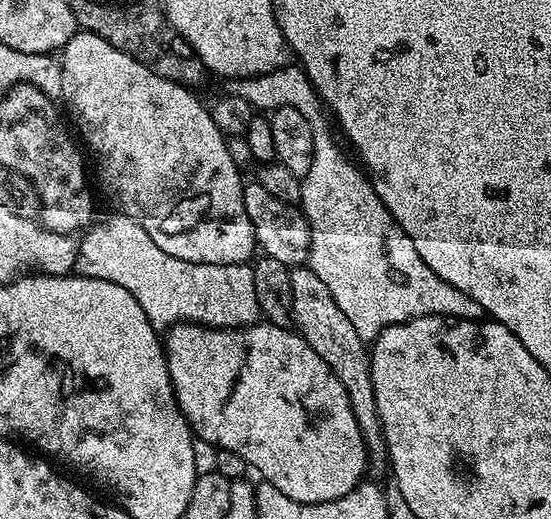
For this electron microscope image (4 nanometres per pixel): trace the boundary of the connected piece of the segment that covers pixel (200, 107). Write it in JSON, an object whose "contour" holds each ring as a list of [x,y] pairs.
{"contour":[[[78,30],[77,34],[67,41],[67,45],[60,52],[59,62],[62,71],[62,93],[60,98],[69,106],[75,122],[81,126],[80,138],[89,145],[97,157],[97,179],[101,187],[113,198],[113,203],[118,212],[135,223],[141,223],[143,229],[147,229],[147,235],[151,237],[153,246],[163,249],[165,253],[171,253],[171,257],[179,257],[188,263],[210,263],[211,265],[227,265],[232,268],[236,263],[248,264],[254,258],[253,250],[257,247],[259,233],[253,228],[253,222],[249,216],[247,206],[247,194],[241,188],[241,175],[233,168],[233,155],[229,152],[226,136],[221,134],[215,121],[211,121],[209,107],[206,104],[197,103],[192,90],[183,87],[179,83],[173,83],[169,79],[159,77],[151,69],[147,69],[139,61],[135,61],[125,51],[115,49],[103,37],[99,37],[90,31]]]}

